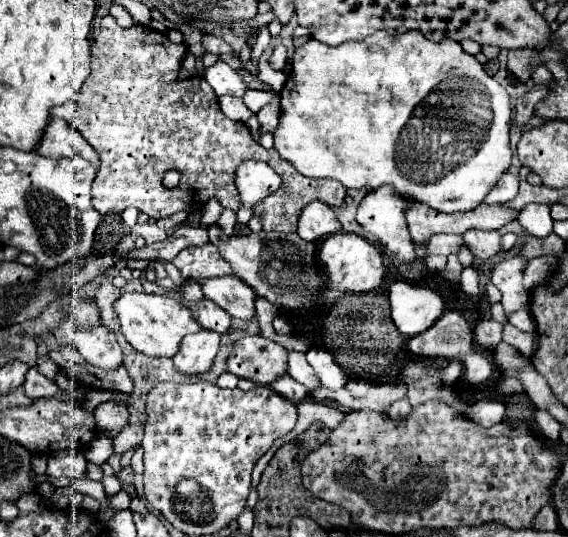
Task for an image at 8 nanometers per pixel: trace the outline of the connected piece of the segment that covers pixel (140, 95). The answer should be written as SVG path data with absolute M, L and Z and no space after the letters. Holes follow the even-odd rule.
M112 16L102 18L100 34L90 48L92 72L84 80L82 90L62 106L62 118L70 122L100 156L100 168L92 182L92 206L102 216L122 214L128 206L136 206L154 220L172 216L180 210L192 212L196 208L198 190L212 190L224 208L238 210L240 196L234 184L234 176L236 168L246 160L268 162L282 176L282 190L278 190L278 198L272 196L272 204L258 204L258 208L254 208L254 214L262 216L266 232L296 232L298 210L302 210L302 206L312 200L320 200L330 206L342 204L346 196L342 184L336 180L312 180L302 176L288 160L282 160L274 148L268 150L260 146L244 122L226 118L218 106L214 90L206 84L206 80L202 80L202 76L192 78L192 90L186 86L186 82L176 82L184 52L184 44L172 44L162 32L150 30L146 26L120 28ZM172 168L182 174L182 180L176 190L166 190L162 186L162 176Z

